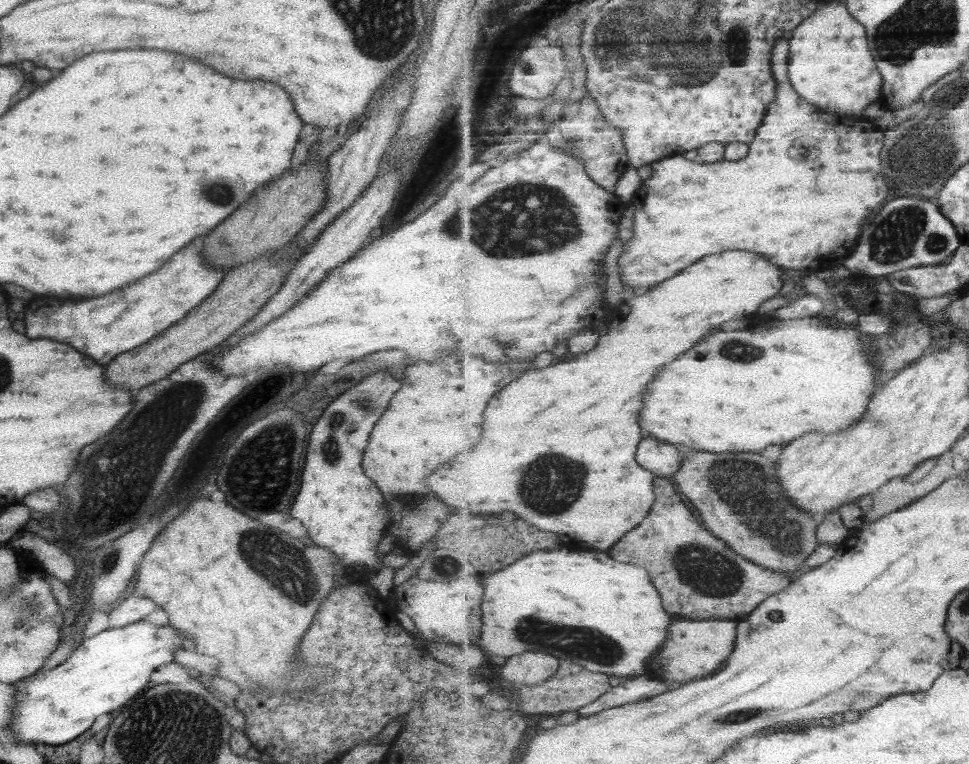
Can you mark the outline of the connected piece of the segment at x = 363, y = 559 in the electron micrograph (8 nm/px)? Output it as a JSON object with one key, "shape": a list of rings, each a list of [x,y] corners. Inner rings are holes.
{"shape":[[[387,372],[365,376],[326,405],[307,441],[301,490],[294,498],[290,515],[306,528],[313,544],[331,550],[337,558],[336,567],[345,568],[346,576],[380,564],[381,555],[375,550],[389,524],[389,512],[375,484],[363,474],[361,460],[371,428],[399,388],[401,384]]]}

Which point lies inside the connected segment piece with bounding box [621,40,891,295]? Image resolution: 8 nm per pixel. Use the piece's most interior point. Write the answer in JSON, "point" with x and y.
{"point":[831,190]}

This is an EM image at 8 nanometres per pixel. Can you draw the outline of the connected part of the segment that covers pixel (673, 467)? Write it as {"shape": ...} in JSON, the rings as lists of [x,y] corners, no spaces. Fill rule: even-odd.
{"shape":[[[643,440],[639,444],[639,464],[647,466],[647,470],[669,478],[671,474],[677,474],[677,471],[682,467],[683,454],[677,448],[673,448],[671,444],[665,444],[663,440]]]}

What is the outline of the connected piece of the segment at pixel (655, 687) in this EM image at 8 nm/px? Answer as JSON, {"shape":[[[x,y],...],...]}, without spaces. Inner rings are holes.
{"shape":[[[639,676],[635,680],[623,680],[621,686],[611,687],[603,696],[595,702],[578,709],[581,716],[593,716],[597,712],[603,712],[617,706],[632,702],[641,702],[651,696],[663,694],[669,690],[669,684],[663,680],[653,680],[649,676]]]}

